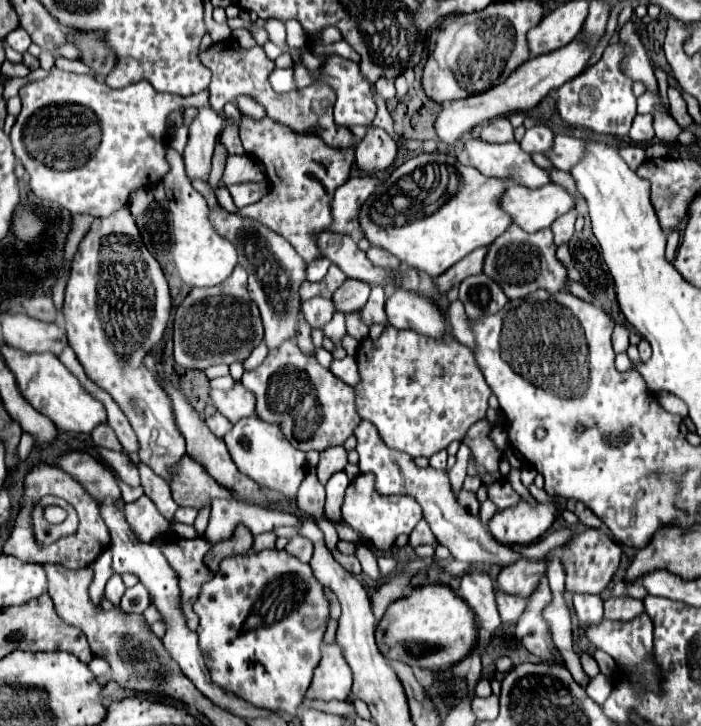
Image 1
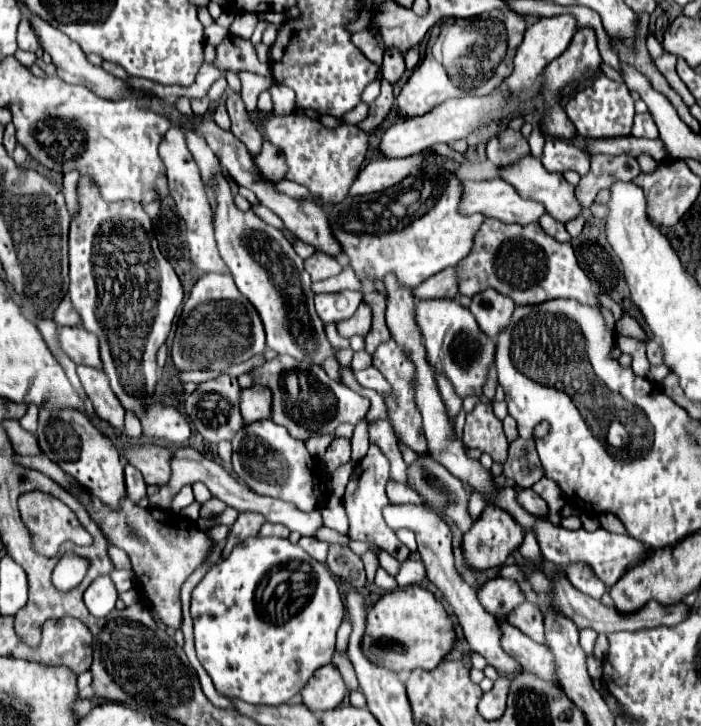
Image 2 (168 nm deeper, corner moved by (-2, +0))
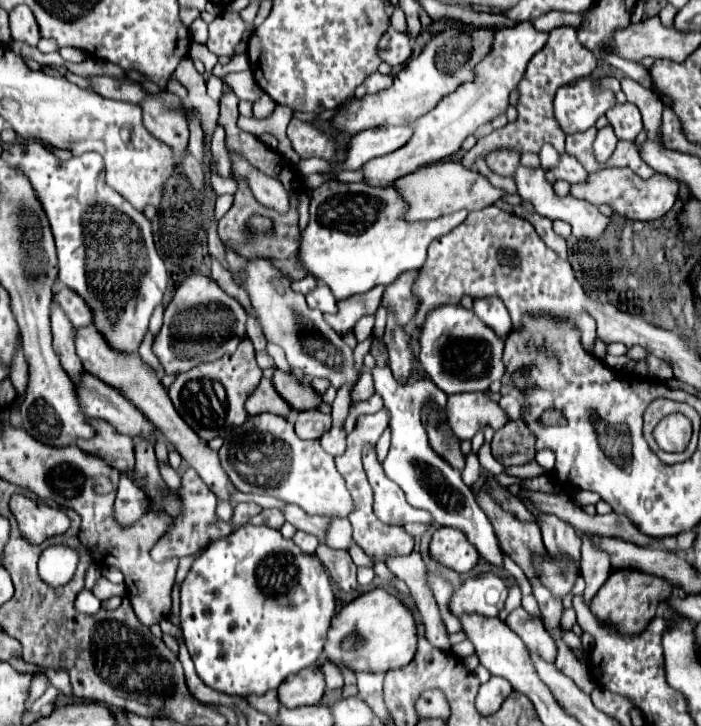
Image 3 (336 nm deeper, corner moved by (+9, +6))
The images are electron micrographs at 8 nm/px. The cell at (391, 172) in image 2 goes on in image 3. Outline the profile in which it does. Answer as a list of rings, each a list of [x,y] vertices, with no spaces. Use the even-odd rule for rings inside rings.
[[[528,21],[518,23],[516,27],[510,27],[510,29],[508,27],[496,29],[490,53],[474,69],[474,81],[462,83],[454,93],[442,97],[440,103],[430,113],[420,117],[412,125],[414,133],[404,147],[388,155],[376,157],[362,167],[370,185],[376,185],[376,187],[390,185],[392,181],[416,171],[422,165],[436,163],[454,155],[468,135],[472,135],[480,125],[490,123],[494,117],[502,115],[508,109],[510,105],[508,95],[518,87],[520,79],[524,77],[528,61],[534,57],[536,51],[544,47],[546,39],[548,39],[548,33],[536,31]]]

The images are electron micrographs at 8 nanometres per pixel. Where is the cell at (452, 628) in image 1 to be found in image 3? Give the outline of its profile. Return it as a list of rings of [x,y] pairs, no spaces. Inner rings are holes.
[[[374,589],[358,595],[340,613],[332,617],[328,639],[324,645],[324,655],[330,661],[346,663],[350,671],[366,673],[386,673],[408,665],[414,659],[418,643],[416,621],[408,607],[404,607],[396,597],[384,589]]]

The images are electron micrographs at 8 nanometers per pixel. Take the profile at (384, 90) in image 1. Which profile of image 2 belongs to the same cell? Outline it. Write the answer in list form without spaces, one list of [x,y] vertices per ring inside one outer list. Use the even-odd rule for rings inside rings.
[[[391,49],[391,53],[385,53],[383,65],[381,65],[383,79],[389,81],[391,85],[395,85],[403,73],[405,73],[403,57],[399,57],[399,53],[395,53],[395,49]]]

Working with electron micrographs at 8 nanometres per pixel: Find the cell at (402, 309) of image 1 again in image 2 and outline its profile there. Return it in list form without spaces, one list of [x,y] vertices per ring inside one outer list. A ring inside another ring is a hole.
[[[419,299],[413,313],[425,339],[429,363],[439,373],[449,377],[459,397],[467,397],[467,393],[479,395],[487,377],[487,369],[493,363],[495,343],[479,329],[477,321],[471,317],[471,311],[453,299]]]

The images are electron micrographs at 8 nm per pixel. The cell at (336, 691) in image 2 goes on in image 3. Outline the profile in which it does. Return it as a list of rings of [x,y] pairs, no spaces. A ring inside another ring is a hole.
[[[316,667],[300,671],[300,675],[288,675],[276,689],[282,707],[294,709],[300,705],[316,705],[324,695],[324,679]]]

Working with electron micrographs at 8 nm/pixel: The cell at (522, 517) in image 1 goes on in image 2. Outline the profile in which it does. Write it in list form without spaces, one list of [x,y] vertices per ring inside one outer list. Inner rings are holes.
[[[487,505],[483,509],[481,517],[473,523],[471,531],[463,537],[465,561],[471,569],[477,569],[477,571],[501,567],[505,563],[505,559],[509,557],[509,553],[519,549],[519,545],[523,543],[523,537],[525,537],[525,529],[515,521],[515,517],[511,513],[507,513],[505,509],[501,509],[497,505]]]

